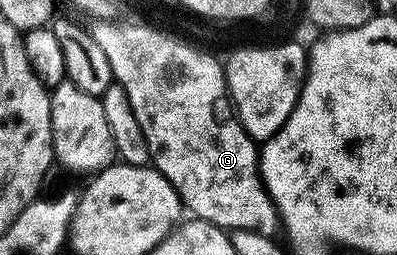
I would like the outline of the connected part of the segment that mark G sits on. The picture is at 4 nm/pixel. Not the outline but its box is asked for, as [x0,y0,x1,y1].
[87,17,282,239]

